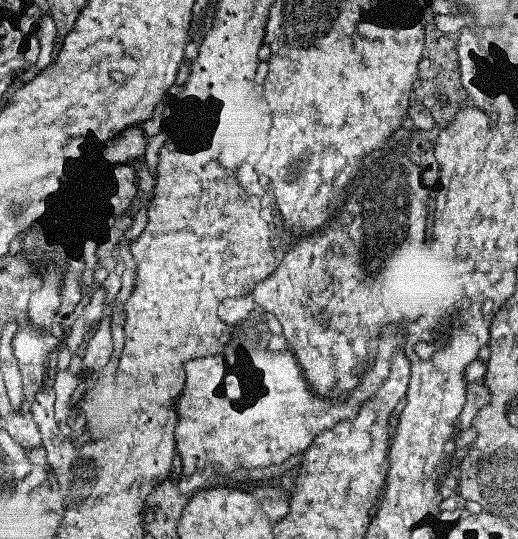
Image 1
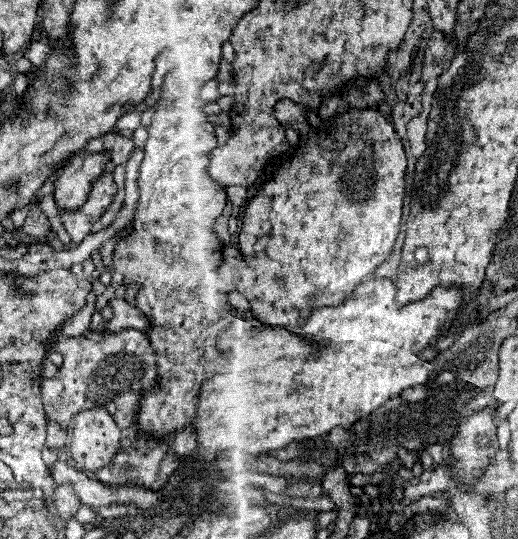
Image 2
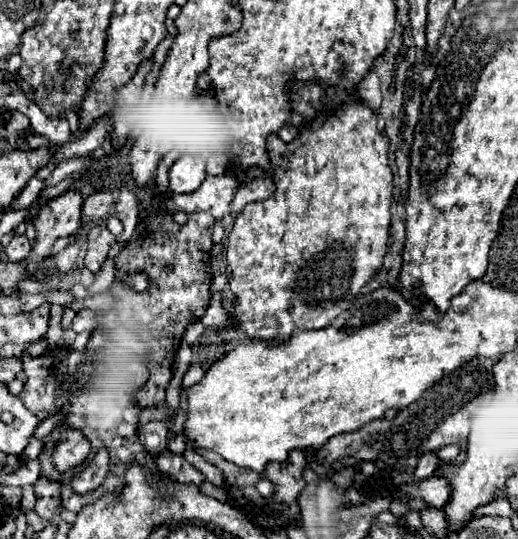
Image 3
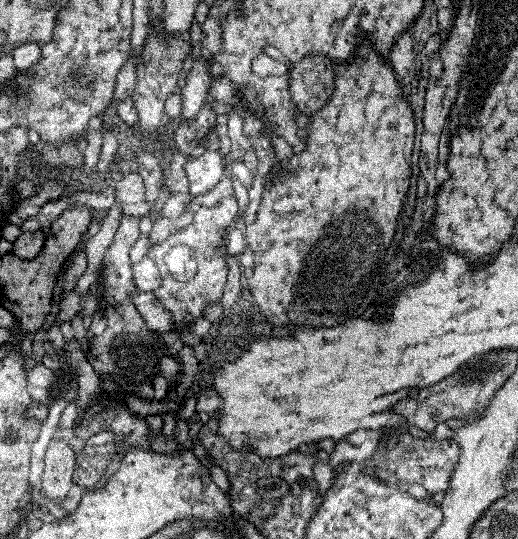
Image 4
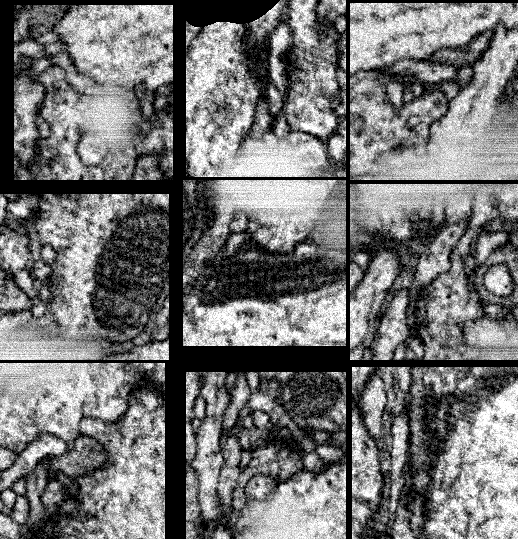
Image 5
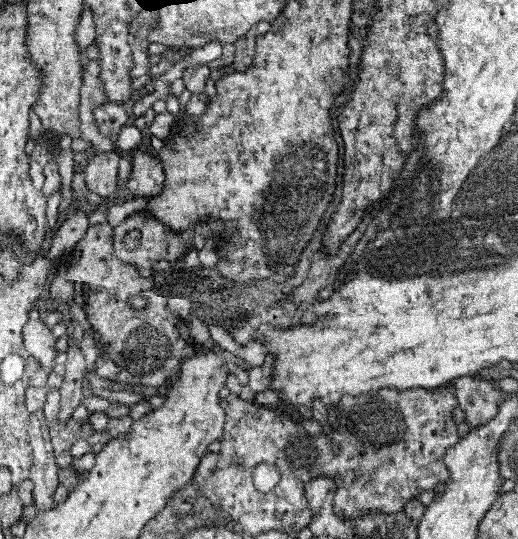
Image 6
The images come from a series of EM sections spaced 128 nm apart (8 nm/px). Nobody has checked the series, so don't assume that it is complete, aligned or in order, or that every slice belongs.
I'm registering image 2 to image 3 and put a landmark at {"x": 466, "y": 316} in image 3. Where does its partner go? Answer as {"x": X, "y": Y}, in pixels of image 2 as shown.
{"x": 472, "y": 292}

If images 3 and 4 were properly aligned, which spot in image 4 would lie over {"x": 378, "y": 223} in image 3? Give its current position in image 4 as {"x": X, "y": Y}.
{"x": 397, "y": 226}

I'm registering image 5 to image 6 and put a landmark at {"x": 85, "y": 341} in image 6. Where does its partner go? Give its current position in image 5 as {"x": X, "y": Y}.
{"x": 255, "y": 381}

